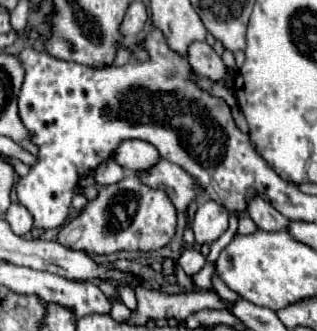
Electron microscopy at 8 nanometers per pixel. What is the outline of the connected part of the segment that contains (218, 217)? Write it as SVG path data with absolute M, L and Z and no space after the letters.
M207 199L197 207L195 219L193 219L193 233L197 245L209 245L219 239L221 233L227 231L229 225L229 213L225 207L215 203L213 199Z

